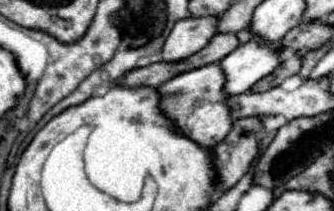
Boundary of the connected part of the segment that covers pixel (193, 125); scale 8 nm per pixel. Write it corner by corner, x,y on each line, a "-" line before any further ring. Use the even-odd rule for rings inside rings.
217,63
181,73
157,89
161,95
159,109
167,119
173,121
173,125
185,137
195,141
199,147
211,149
219,141
225,139
225,135
229,133
229,129
233,125
233,119
231,119
229,109
225,105
227,95
223,93
223,83
225,83
225,77
223,77
223,71

